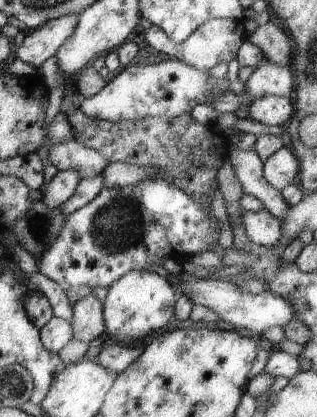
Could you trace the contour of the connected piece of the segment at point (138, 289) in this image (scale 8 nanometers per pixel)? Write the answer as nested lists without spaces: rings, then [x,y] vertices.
[[[129,270],[109,288],[104,301],[106,334],[125,344],[144,343],[149,340],[149,334],[165,330],[171,320],[175,300],[173,288],[157,274],[147,274],[147,270]]]

